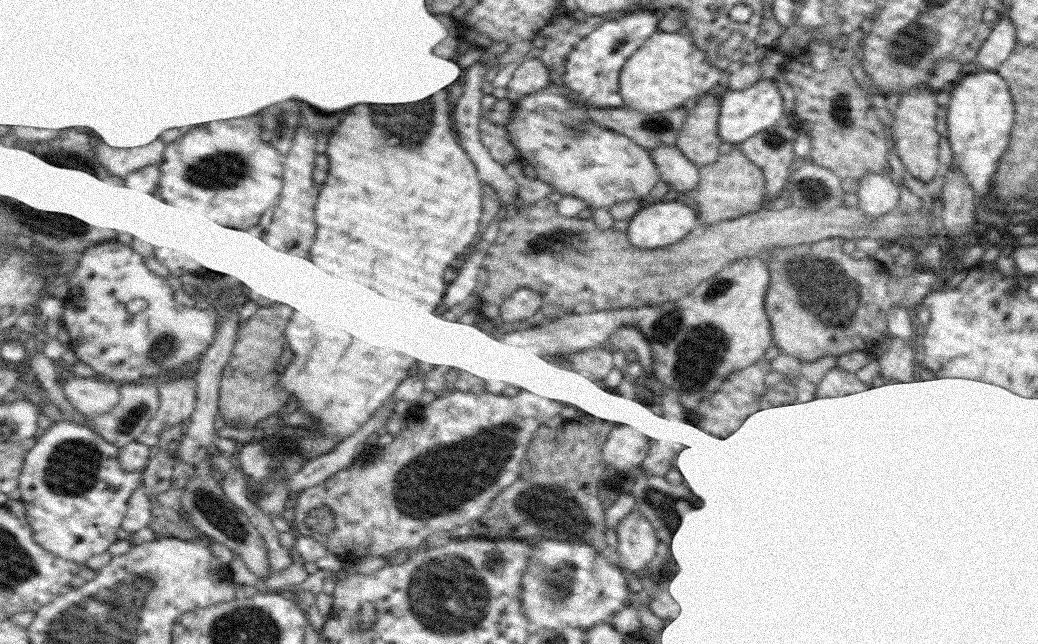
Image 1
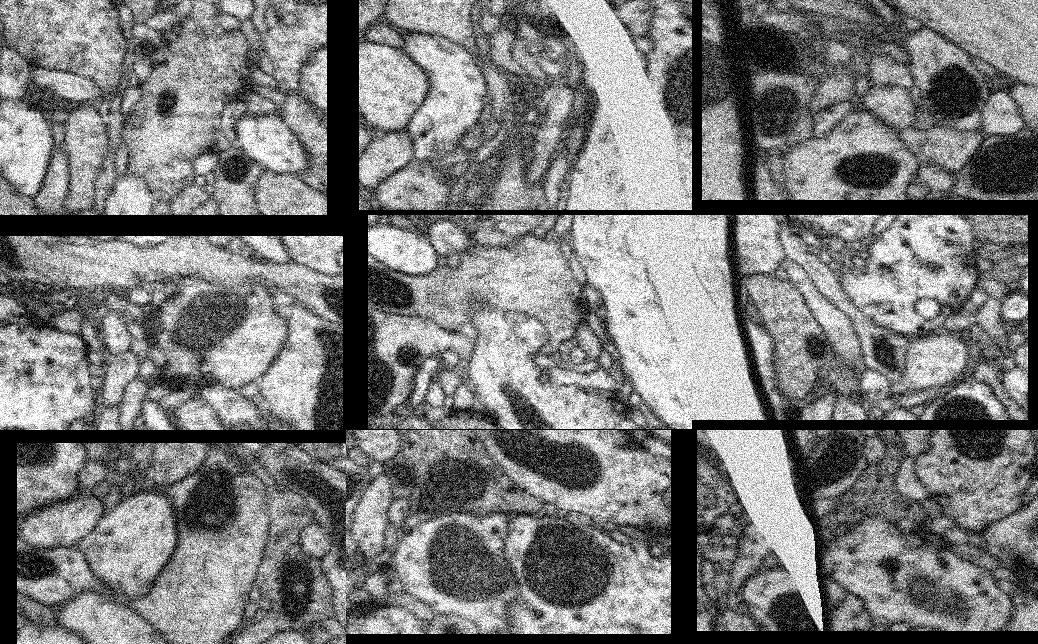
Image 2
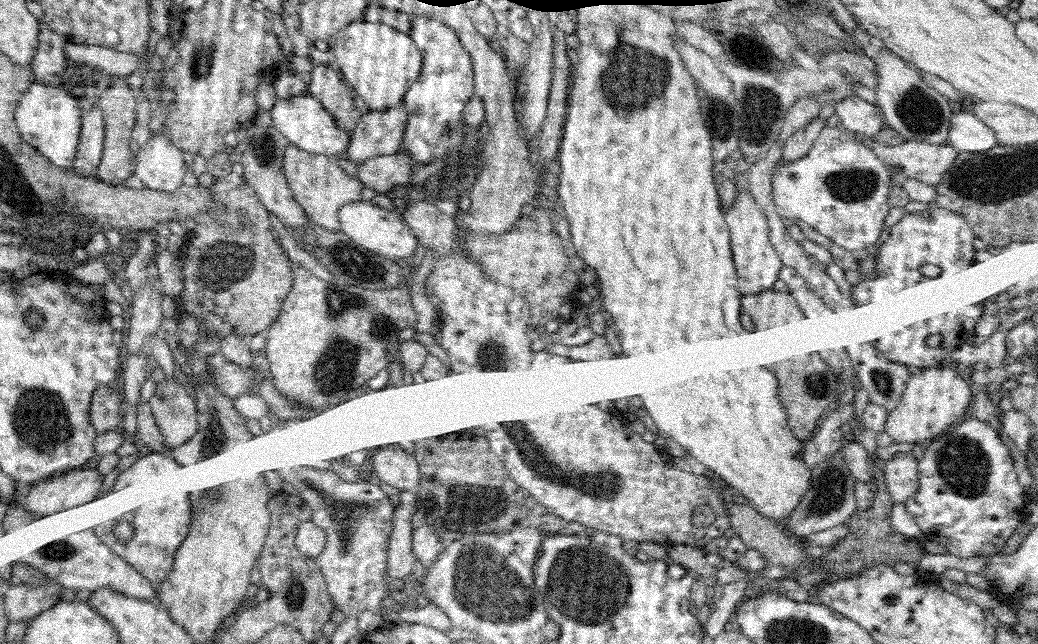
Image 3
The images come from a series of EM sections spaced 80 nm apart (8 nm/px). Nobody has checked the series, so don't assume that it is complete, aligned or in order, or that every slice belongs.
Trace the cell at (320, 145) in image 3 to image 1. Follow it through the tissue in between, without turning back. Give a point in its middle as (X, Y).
(749, 112)

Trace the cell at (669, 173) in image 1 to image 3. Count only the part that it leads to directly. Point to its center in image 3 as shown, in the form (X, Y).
(380, 132)

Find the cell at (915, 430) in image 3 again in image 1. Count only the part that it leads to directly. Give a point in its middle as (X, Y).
(91, 397)

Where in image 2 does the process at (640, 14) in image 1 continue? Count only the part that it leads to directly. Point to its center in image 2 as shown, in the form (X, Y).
(453, 107)

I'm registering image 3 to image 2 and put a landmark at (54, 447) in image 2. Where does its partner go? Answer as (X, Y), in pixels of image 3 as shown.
(63, 416)

